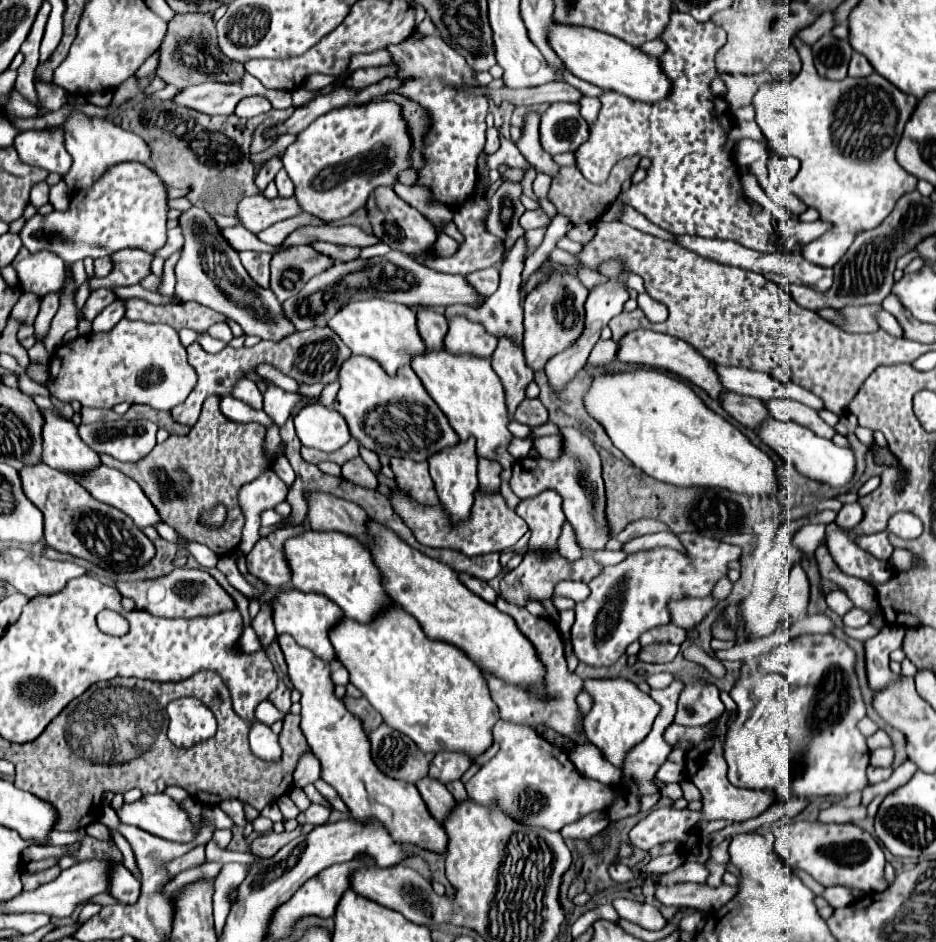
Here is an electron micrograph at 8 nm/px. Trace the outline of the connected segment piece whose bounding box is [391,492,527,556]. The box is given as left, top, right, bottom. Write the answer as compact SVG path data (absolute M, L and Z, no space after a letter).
M393 492L393 508L403 516L405 524L415 532L415 538L425 544L425 546L437 546L437 548L455 548L463 550L467 556L477 556L477 554L489 554L489 552L501 552L505 548L511 548L525 532L527 524L517 516L513 510L505 506L505 500L501 494L495 496L485 496L477 492L475 504L471 510L471 518L461 524L453 524L447 514L443 512L441 506L429 508L413 502L409 496Z

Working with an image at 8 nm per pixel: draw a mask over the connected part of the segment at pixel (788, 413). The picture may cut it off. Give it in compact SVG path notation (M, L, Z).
M769 400L765 402L771 416L775 420L781 420L781 422L797 422L809 430L813 430L817 436L821 438L833 438L835 436L835 428L829 426L817 410L801 404L801 402L795 402L795 400Z

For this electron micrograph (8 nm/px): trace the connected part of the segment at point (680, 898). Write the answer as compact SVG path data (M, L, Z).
M653 878L655 882L655 896L661 904L665 906L695 906L703 912L711 912L715 908L721 908L731 896L735 896L739 889L737 886L719 886L711 888L707 884L697 884L697 882L679 882L679 884L669 884L665 886L661 880Z

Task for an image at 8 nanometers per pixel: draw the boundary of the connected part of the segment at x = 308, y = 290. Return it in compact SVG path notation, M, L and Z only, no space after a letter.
M389 252L385 256L369 258L369 260L353 260L353 262L335 262L331 270L321 272L319 276L311 278L305 288L291 296L291 300L285 300L283 314L289 322L293 322L295 330L309 330L313 326L327 326L327 322L349 302L357 300L387 300L387 302L399 302L409 308L437 308L437 306L451 306L451 304L471 304L479 306L485 302L485 296L479 294L465 276L453 276L443 274L437 270L431 270L417 260L403 256L401 252Z

